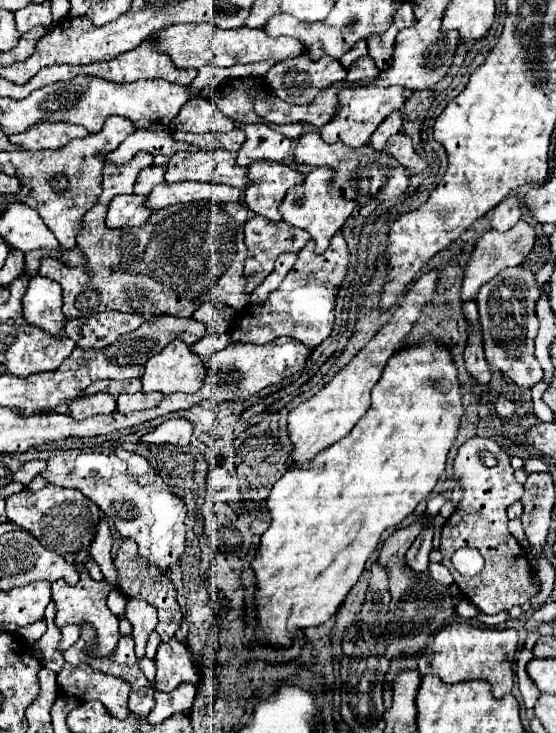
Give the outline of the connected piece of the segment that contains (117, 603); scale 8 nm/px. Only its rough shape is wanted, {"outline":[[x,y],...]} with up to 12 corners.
{"outline":[[113,589],[107,606],[114,614],[125,614],[126,597]]}

